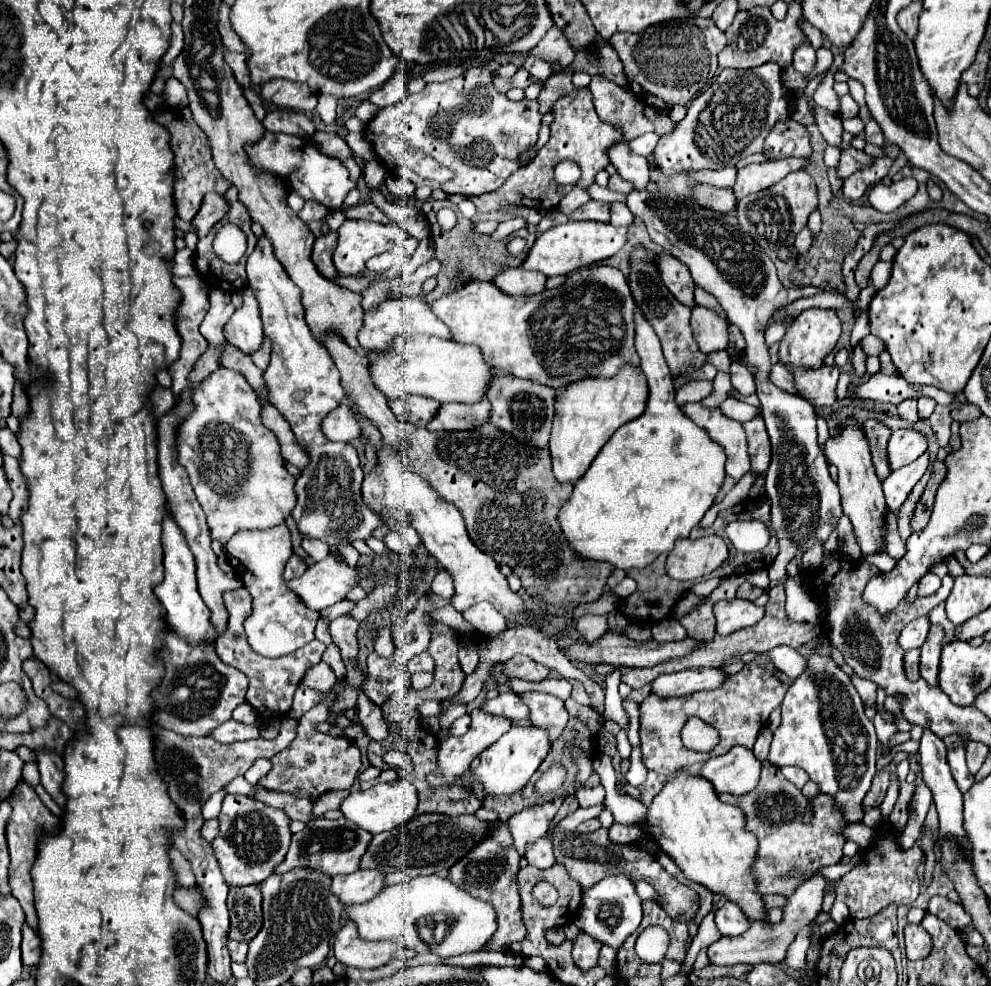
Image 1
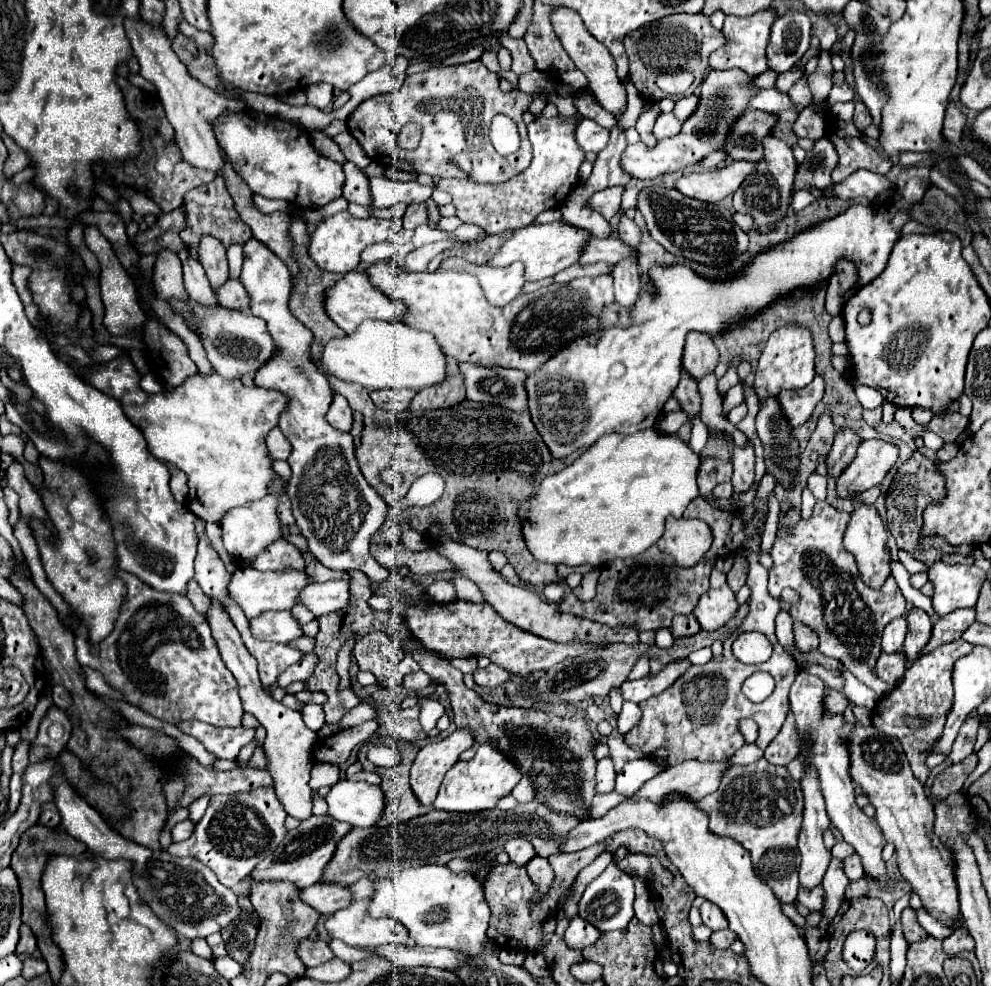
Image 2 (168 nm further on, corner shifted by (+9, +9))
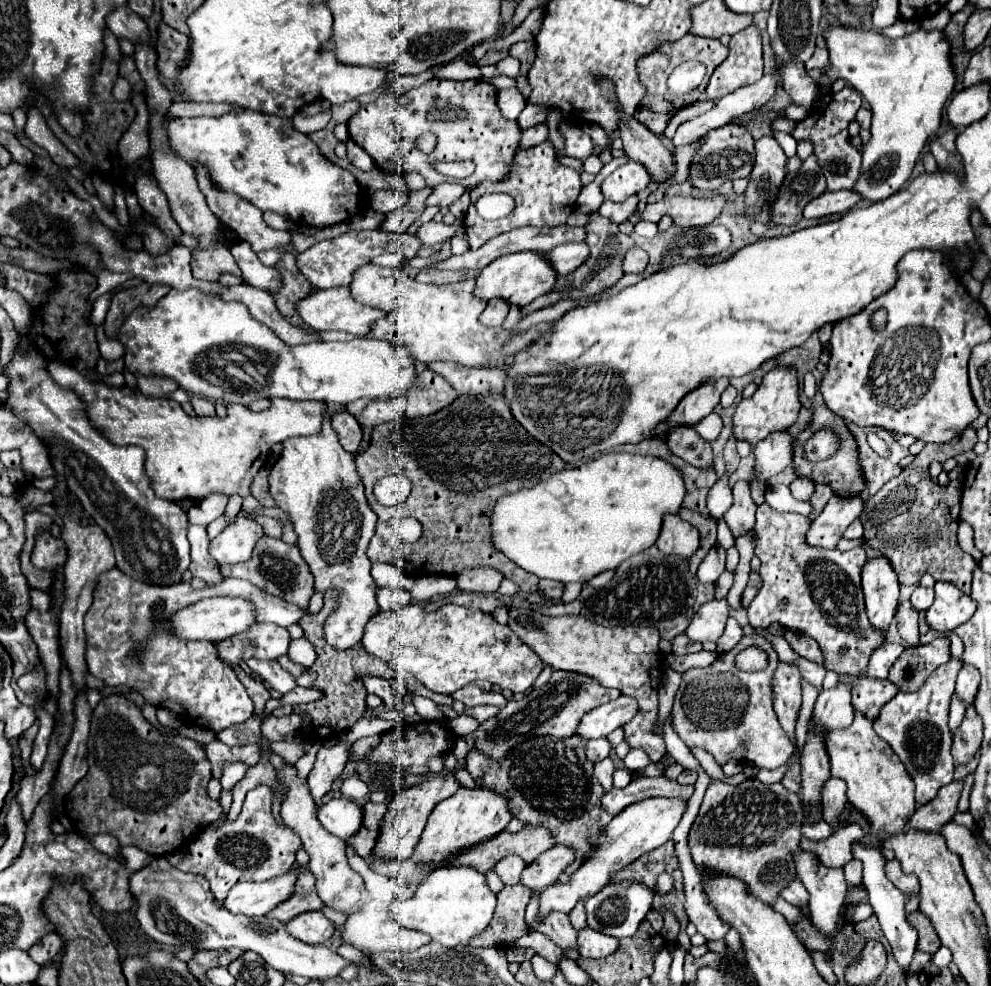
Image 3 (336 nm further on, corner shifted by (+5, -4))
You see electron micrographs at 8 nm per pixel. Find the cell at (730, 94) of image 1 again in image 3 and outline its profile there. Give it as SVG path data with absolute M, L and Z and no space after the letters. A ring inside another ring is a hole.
M628 160L624 166L616 168L610 176L604 178L600 190L610 202L624 202L628 196L642 192L650 184L648 170L640 168L640 164Z

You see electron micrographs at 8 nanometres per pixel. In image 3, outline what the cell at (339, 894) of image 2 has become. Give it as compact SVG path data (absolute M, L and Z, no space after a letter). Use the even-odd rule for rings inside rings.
M308 912L296 916L296 920L290 920L286 924L286 932L304 944L316 946L330 940L334 926L330 920L324 918L322 912Z

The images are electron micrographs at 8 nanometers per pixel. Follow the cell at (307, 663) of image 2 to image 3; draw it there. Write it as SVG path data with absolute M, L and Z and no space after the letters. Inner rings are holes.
M296 688L288 694L282 696L282 702L286 704L300 704L300 702L312 702L312 700L318 700L320 692L318 690L308 690L308 688Z

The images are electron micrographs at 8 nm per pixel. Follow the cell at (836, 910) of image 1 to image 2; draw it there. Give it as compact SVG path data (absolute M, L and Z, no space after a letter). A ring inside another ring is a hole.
M822 887L800 889L800 893L798 893L798 903L808 907L810 911L820 911L824 907L824 899L826 899L826 893Z

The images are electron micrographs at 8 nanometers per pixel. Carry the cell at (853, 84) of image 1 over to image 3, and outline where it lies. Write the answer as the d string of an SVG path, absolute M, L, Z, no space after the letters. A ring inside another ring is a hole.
M818 44L816 50L814 50L814 54L812 54L812 58L806 62L806 68L808 68L808 70L814 70L814 68L824 70L826 64L828 64L828 56L826 56L826 54L828 54L826 46L824 46L824 44Z

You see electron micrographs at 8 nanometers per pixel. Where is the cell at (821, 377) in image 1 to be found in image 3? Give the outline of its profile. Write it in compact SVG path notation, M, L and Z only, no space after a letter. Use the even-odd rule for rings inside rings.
M776 432L776 436L768 436L768 440L762 440L754 448L756 456L756 478L750 480L752 500L756 506L764 502L764 490L766 480L778 472L782 472L786 466L790 466L792 460L792 436L788 432Z

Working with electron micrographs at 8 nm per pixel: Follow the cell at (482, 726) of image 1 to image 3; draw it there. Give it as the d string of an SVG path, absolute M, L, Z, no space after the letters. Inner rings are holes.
M428 774L428 776L424 776L422 784L416 784L412 788L396 794L390 800L388 812L382 818L382 826L380 826L380 832L376 838L376 846L370 852L370 856L376 860L406 860L410 856L412 848L416 848L416 844L420 840L420 832L424 830L424 824L426 824L432 808L440 800L450 798L458 788L460 788L460 782L454 774L448 774L448 776Z

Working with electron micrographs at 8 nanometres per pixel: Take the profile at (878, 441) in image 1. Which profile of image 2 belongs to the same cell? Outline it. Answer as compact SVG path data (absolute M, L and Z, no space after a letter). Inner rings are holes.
M842 427L832 443L830 455L828 455L828 475L840 475L856 457L856 451L860 447L862 439L850 429L850 427Z

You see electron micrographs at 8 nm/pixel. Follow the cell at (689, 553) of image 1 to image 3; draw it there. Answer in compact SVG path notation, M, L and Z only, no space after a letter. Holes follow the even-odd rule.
M666 514L662 518L660 536L656 540L656 546L662 552L678 554L678 556L692 556L692 552L698 550L698 530L690 526L686 520L682 520L678 514Z

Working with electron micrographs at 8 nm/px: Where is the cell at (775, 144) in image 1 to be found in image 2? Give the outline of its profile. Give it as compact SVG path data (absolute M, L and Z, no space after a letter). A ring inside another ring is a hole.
M748 109L748 115L736 123L736 131L732 131L732 139L728 139L726 151L732 159L760 159L764 155L764 137L772 135L772 127L778 117L774 113Z

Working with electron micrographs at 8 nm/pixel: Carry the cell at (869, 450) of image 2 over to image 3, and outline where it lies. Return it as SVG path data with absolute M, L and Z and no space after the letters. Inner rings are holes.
M834 496L832 500L828 500L822 514L810 524L806 532L808 546L834 548L842 538L842 532L860 516L862 508L864 508L862 498L840 500L838 496Z

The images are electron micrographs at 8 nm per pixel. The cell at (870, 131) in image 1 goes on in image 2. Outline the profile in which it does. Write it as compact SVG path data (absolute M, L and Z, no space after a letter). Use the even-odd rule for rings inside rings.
M856 101L856 111L854 111L854 123L858 127L858 131L866 129L868 125L872 125L872 117L868 115L868 109L864 107L864 103Z

